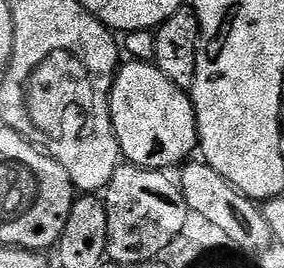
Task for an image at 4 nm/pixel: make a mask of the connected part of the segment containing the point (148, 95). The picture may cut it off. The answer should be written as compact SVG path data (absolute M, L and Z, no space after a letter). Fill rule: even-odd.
M127 61L119 67L115 75L115 84L111 91L111 117L116 139L119 142L119 154L135 167L148 167L154 171L167 171L178 168L196 154L199 145L199 130L195 107L190 94L184 88L173 85L165 73L154 62L137 63Z

